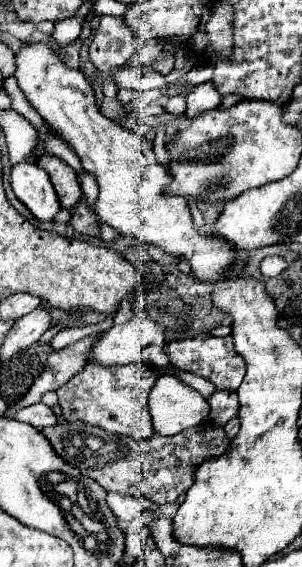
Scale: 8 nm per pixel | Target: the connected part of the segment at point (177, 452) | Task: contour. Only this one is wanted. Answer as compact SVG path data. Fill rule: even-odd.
M63 421L43 429L41 433L49 439L57 455L77 467L83 475L95 479L107 491L123 495L143 495L149 497L155 505L175 501L191 487L197 467L207 459L221 457L229 447L229 439L223 427L211 427L207 423L181 431L173 437L161 437L155 433L149 441L135 441L127 439L125 435L107 433L83 421Z

